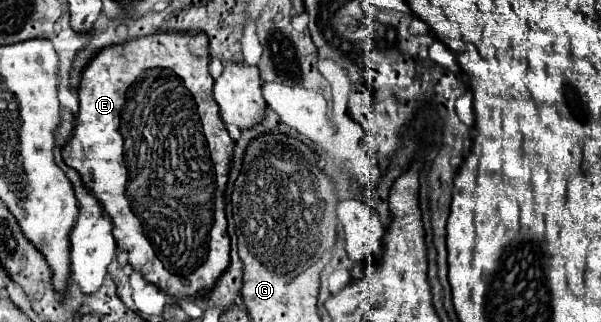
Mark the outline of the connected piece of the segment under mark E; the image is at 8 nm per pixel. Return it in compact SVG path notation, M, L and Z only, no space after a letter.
M164 32L150 34L142 38L134 38L128 42L104 46L96 52L96 56L82 68L78 84L78 100L80 110L74 120L74 130L70 140L62 148L64 162L78 170L84 184L88 184L96 198L102 202L104 210L114 222L114 238L118 248L128 252L128 262L134 270L138 270L148 282L156 284L158 288L166 290L172 296L200 296L208 288L214 286L218 276L226 270L230 264L230 240L226 234L226 214L224 214L224 188L228 182L228 166L232 158L232 138L228 136L228 130L220 118L220 108L212 98L212 76L208 70L208 38L206 34L182 34L182 32Z

